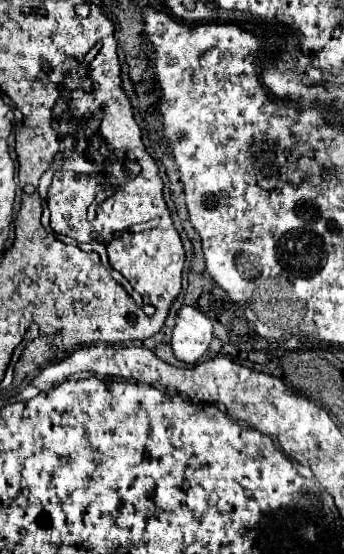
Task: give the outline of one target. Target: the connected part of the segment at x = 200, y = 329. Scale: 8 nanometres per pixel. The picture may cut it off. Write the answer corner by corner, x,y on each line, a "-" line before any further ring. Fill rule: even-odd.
183,306
171,336
175,356
187,364
195,364
207,352
211,338
213,338
211,318
193,306

